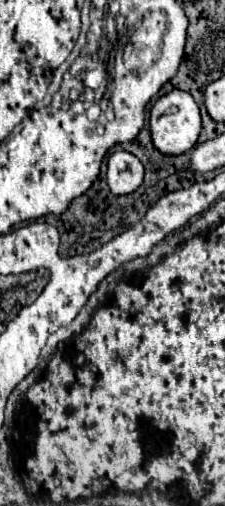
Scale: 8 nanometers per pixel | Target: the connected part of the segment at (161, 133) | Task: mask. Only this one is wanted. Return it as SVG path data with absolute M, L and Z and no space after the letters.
M174 88L172 92L160 96L154 102L154 106L150 108L152 142L162 154L184 154L186 150L190 150L198 140L200 128L202 128L202 122L200 122L198 104L194 102L194 98L188 92L184 92L180 88Z

